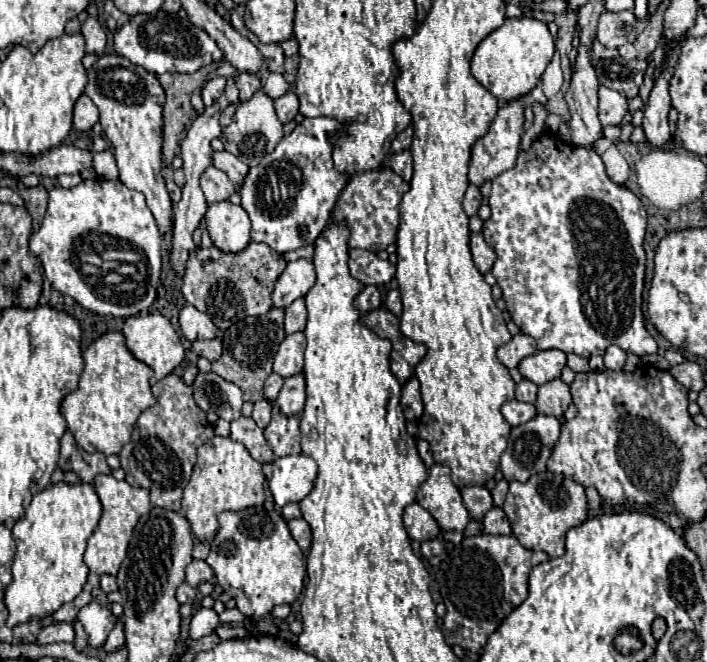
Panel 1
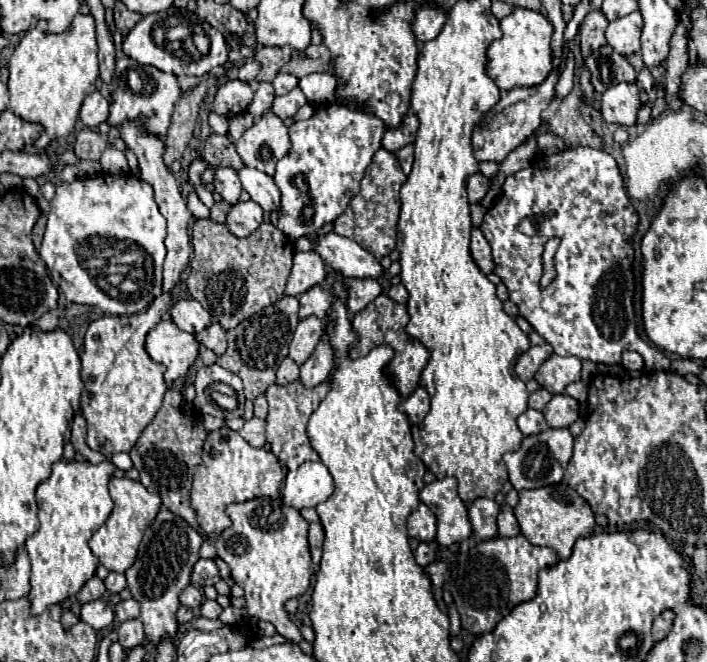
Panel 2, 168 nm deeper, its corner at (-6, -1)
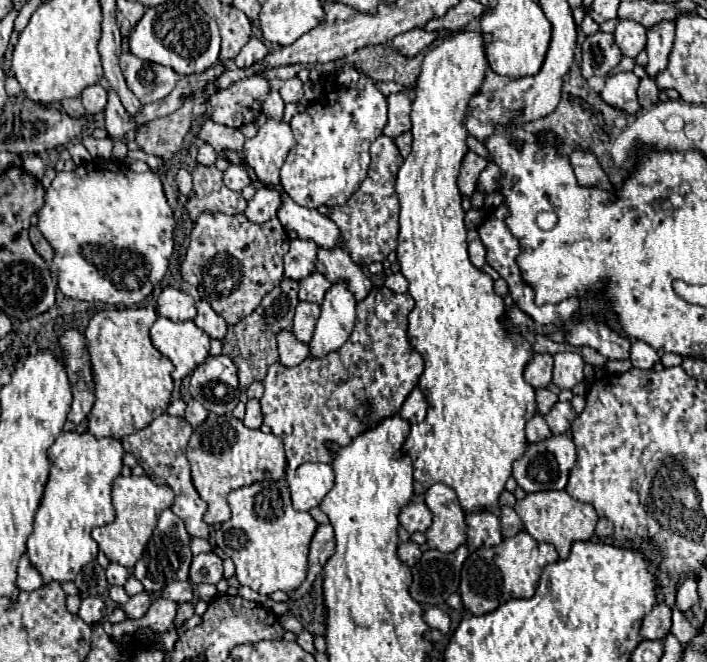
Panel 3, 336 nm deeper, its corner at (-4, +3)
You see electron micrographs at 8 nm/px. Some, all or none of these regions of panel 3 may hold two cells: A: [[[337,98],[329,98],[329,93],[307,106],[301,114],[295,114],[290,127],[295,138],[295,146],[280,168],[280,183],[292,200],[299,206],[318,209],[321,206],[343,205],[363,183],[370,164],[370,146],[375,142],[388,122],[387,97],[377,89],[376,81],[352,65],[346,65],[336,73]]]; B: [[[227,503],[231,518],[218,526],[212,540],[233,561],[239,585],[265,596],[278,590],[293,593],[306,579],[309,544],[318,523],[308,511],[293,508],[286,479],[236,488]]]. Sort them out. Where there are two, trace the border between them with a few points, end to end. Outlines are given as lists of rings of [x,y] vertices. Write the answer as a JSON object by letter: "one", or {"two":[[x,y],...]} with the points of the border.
{"A":"one","B":"one"}

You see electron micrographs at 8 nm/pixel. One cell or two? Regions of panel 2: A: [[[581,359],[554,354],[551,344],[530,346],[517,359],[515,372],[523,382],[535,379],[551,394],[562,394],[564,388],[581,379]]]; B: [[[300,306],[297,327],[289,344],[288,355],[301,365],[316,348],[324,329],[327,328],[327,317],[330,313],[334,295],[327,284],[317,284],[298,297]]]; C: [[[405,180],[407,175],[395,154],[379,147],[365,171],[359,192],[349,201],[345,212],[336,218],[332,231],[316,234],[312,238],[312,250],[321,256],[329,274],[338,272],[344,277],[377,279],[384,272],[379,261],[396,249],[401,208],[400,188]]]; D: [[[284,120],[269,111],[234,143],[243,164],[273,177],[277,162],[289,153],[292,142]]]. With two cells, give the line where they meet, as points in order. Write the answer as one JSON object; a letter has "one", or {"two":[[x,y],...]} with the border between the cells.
{"A":{"two":[[553,354],[538,368],[534,378]]},"B":{"two":[[300,319],[307,315],[316,315],[325,320]]},"C":{"two":[[331,231],[356,241],[378,261]]},"D":"one"}

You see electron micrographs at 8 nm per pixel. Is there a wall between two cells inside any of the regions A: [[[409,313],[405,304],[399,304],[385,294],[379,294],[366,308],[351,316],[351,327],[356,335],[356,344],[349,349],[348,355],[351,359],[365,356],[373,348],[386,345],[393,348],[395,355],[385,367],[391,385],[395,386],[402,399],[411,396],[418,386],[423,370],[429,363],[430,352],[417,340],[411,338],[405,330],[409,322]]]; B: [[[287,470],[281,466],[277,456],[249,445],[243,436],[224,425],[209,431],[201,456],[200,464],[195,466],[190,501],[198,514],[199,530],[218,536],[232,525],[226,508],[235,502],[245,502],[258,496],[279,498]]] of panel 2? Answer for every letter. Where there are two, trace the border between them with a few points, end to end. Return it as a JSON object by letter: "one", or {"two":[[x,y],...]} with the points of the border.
{"A":"one","B":"one"}

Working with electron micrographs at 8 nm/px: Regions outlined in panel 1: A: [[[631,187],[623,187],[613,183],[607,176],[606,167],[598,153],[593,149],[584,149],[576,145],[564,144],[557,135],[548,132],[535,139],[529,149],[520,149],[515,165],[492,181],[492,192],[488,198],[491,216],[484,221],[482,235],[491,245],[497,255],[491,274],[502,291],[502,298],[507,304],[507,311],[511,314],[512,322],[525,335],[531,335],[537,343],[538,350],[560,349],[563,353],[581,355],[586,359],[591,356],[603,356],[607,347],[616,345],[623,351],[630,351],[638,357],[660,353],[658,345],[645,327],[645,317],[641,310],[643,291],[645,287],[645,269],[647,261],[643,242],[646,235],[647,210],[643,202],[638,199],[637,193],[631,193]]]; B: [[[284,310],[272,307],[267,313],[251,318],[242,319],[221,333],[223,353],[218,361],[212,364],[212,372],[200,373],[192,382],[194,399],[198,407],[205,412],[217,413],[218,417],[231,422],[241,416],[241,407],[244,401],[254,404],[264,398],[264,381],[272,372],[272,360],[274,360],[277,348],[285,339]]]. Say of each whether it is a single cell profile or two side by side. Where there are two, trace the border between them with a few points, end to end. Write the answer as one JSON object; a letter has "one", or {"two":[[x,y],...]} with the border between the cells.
{"A":"one","B":{"two":[[212,372],[232,382],[240,390],[244,400]]}}

